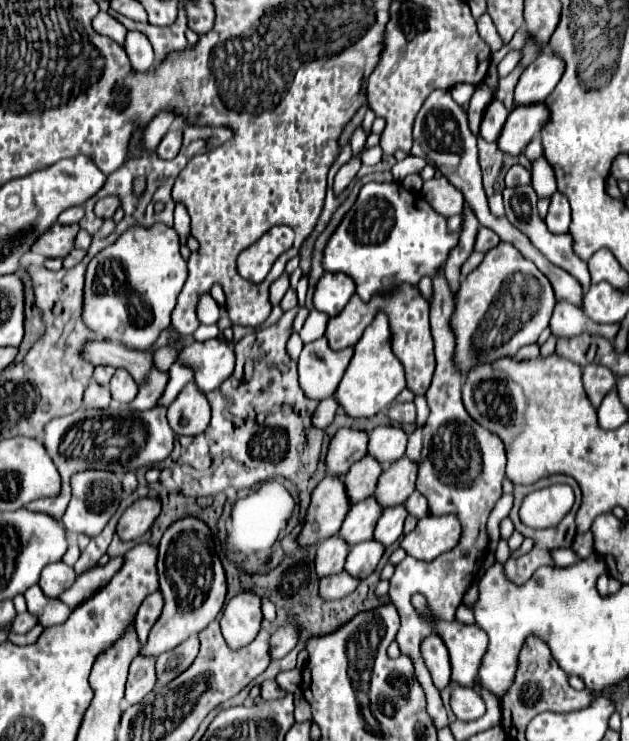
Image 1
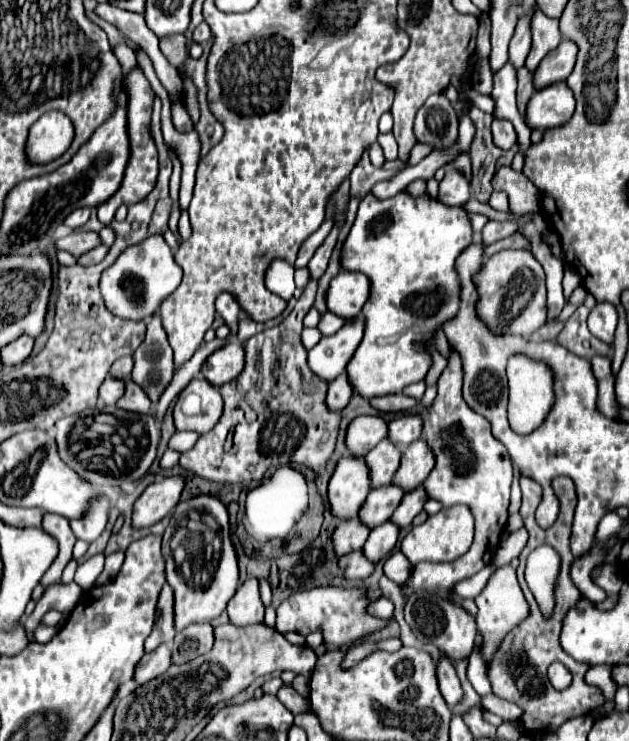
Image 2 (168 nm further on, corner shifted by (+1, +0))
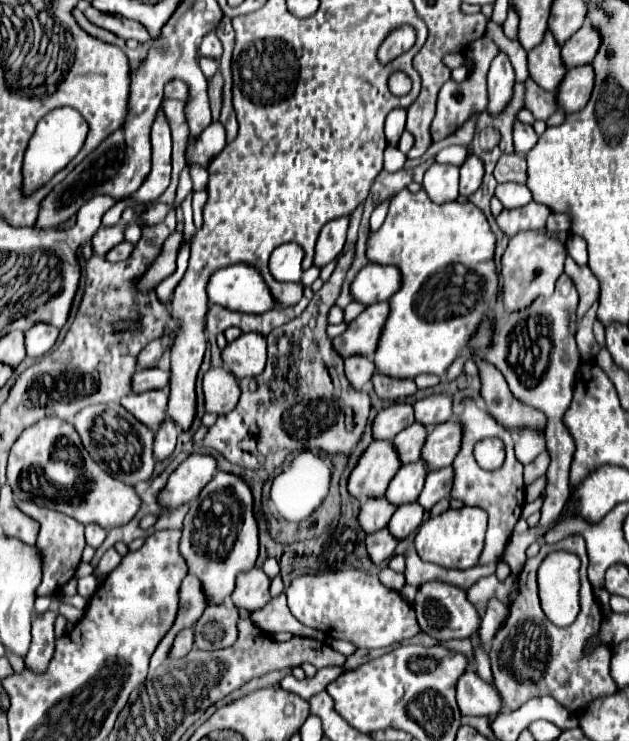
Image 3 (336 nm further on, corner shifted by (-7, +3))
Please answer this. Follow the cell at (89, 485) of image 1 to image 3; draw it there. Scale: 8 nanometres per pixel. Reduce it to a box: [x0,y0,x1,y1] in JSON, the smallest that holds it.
[86,525,106,549]

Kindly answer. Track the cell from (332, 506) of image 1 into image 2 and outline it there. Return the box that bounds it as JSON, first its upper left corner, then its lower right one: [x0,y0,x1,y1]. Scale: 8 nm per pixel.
[328,456,370,518]

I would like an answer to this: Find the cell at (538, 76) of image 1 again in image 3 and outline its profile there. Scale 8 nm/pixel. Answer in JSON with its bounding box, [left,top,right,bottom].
[562,23,600,69]

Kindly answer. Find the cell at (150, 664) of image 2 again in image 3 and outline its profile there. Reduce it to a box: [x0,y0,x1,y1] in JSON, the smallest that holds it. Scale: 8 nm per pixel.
[170,629,194,659]

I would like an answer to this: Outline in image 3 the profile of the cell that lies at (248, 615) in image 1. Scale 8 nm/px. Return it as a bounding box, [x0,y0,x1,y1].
[230,567,272,611]

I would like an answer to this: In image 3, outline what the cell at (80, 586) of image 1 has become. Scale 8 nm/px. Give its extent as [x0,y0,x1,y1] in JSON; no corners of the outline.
[58,603,82,623]

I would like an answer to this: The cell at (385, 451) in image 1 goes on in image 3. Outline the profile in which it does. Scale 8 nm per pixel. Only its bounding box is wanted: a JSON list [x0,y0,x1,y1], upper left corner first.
[414,393,454,427]

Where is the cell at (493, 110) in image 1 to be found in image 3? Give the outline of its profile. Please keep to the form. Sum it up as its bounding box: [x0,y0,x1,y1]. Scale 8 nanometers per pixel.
[514,121,538,155]

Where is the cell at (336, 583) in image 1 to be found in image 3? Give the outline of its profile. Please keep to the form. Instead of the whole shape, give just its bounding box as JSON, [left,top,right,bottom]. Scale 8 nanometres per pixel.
[366,527,398,563]

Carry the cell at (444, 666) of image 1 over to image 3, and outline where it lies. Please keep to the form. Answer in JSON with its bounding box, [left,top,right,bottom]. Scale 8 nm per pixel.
[458,669,502,717]

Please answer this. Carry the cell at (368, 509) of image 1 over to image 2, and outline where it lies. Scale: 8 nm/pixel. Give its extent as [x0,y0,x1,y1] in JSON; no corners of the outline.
[358,484,404,528]

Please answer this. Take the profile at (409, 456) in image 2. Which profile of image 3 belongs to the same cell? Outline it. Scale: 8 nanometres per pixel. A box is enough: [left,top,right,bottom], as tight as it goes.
[422,421,462,469]

